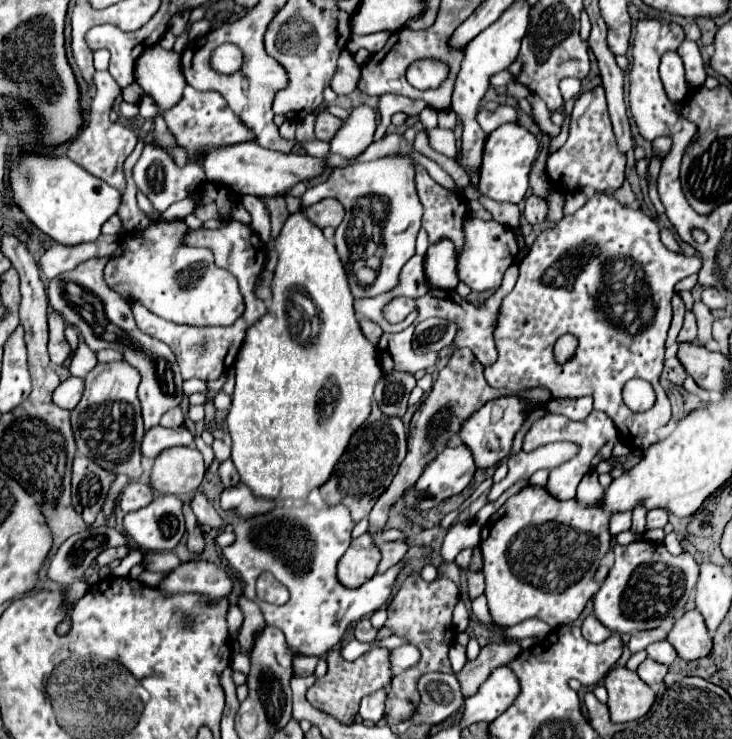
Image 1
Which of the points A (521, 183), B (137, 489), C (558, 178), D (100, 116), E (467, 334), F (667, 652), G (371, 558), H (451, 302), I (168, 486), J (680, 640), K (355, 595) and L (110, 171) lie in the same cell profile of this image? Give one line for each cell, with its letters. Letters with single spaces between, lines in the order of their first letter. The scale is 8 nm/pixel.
A
B
C
D L
E H
F
G
I
J
K

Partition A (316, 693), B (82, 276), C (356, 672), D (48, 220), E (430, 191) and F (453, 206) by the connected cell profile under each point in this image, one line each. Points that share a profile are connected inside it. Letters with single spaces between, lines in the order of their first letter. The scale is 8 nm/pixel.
A C
B
D
E F

